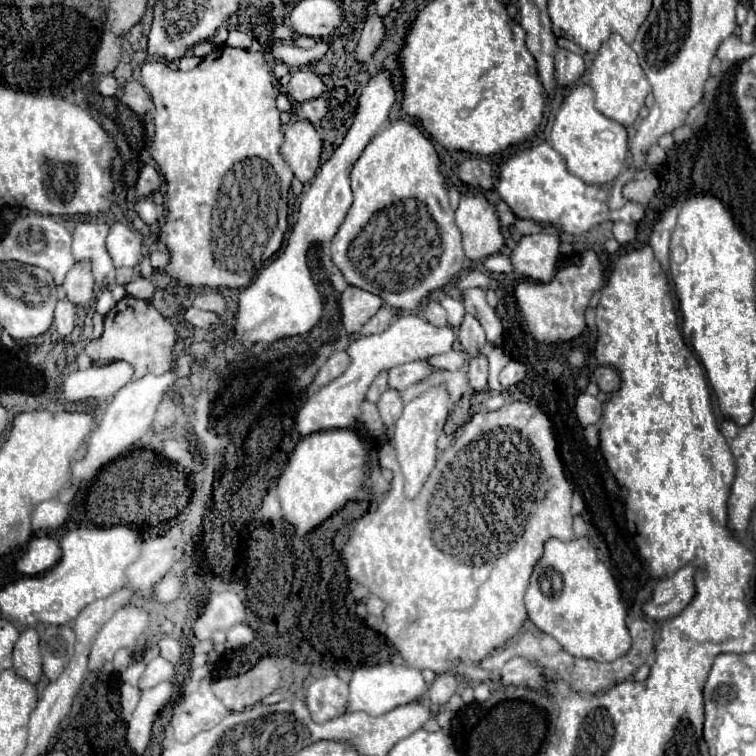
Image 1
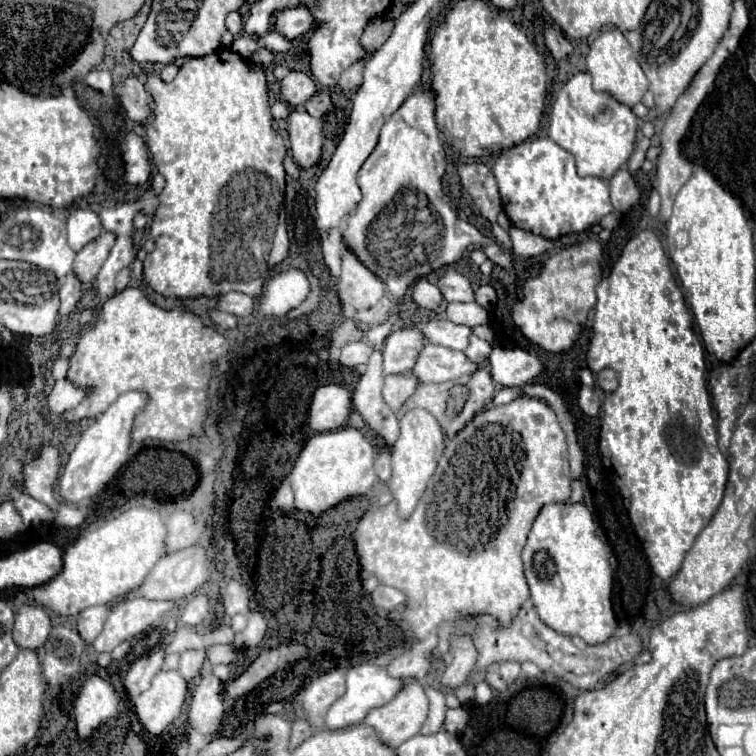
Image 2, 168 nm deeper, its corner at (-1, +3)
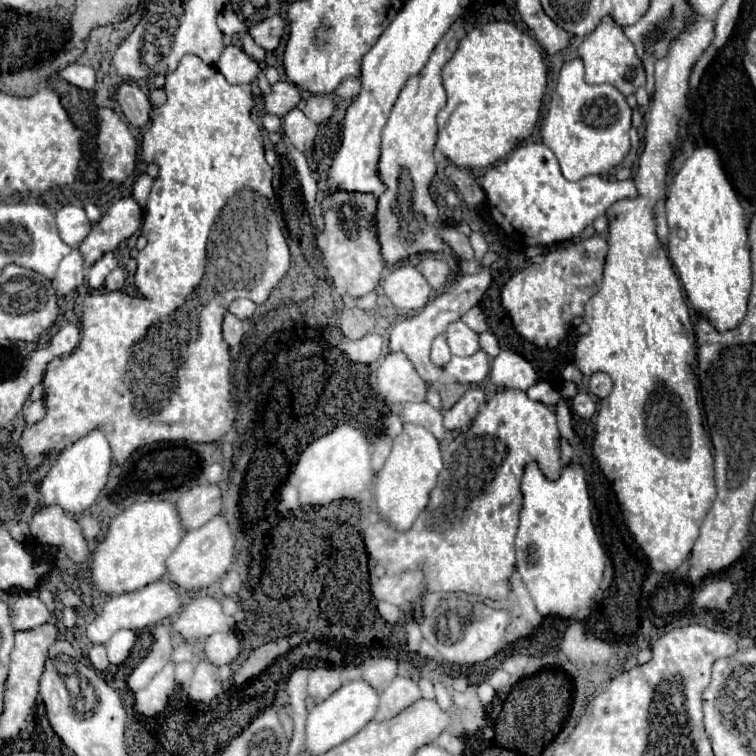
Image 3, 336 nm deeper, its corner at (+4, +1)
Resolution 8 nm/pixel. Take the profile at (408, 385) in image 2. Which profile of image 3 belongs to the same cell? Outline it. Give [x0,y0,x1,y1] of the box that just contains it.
[378,354,426,402]

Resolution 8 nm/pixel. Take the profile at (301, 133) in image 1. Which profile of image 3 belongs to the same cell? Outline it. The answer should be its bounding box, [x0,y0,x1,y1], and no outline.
[284,108,318,152]

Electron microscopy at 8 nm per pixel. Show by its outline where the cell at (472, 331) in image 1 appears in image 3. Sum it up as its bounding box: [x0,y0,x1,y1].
[446,350,490,384]

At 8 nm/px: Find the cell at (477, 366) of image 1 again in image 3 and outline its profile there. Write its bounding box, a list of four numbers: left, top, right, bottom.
[444,386,486,430]

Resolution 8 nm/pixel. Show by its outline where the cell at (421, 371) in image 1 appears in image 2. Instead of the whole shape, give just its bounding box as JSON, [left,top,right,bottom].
[411,344,479,382]

